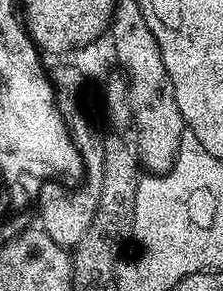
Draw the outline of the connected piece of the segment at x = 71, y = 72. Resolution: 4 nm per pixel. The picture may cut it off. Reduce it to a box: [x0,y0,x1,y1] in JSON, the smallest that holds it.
[38,62,104,250]

